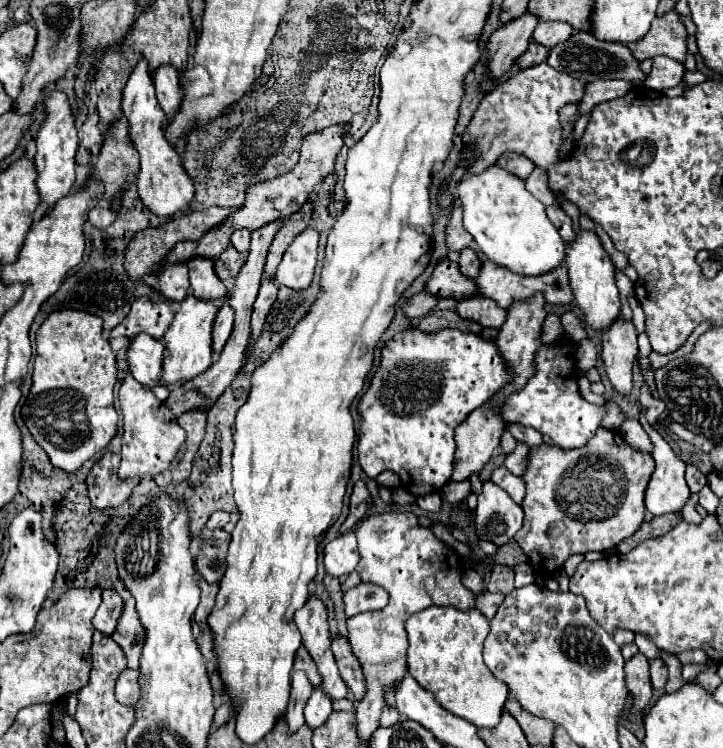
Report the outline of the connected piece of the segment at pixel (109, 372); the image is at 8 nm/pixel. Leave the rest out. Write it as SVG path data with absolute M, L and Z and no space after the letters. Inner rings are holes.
M60 309L44 319L36 333L34 383L22 405L22 417L54 467L76 471L116 435L116 373L116 357L110 343L102 337L100 317Z

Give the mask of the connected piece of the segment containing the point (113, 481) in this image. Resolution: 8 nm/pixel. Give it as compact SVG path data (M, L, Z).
M108 451L94 463L86 477L88 497L96 509L122 505L138 483L138 479L120 479L118 463L120 455Z

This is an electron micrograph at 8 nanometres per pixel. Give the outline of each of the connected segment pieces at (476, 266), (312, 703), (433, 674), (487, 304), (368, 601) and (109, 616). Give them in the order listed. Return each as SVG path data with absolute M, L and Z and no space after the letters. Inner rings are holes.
M464 249L458 257L458 265L460 265L460 273L468 279L474 279L480 271L480 259L474 249Z
M314 687L312 697L308 699L306 709L304 709L306 725L310 729L316 729L318 725L322 725L330 717L330 713L332 713L332 701L330 701L330 697L322 689Z
M428 607L406 621L408 633L408 673L430 691L436 701L456 717L476 727L492 727L500 721L508 687L496 679L482 657L482 643L488 635L488 619L474 607L460 611L456 607Z
M480 293L458 301L456 311L460 313L460 317L478 321L482 327L500 327L506 321L506 309L498 307L496 301Z
M360 583L348 593L344 593L344 605L346 605L346 615L354 617L362 611L368 611L368 607L386 607L388 605L388 593L374 583Z
M104 589L102 603L94 615L94 627L102 633L112 635L116 629L116 621L120 619L120 605L122 605L122 597L114 589Z

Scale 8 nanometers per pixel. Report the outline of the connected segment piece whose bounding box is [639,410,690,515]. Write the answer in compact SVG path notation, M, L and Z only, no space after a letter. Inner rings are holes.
M641 410L639 422L644 425L646 433L652 439L652 457L656 461L656 469L646 489L646 509L652 515L676 513L690 497L690 489L684 479L686 465L674 455L670 443L652 429L652 425L645 418L644 410Z

